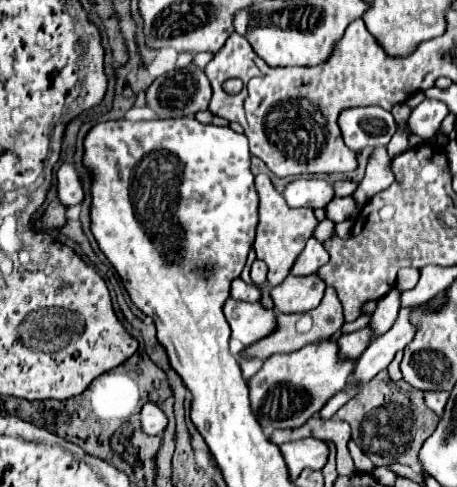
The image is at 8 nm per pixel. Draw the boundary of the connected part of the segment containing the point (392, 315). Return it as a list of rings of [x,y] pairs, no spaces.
[[[390,290],[384,298],[378,300],[376,314],[368,322],[368,328],[372,330],[372,340],[386,334],[390,330],[390,326],[394,324],[396,316],[398,316],[398,310],[400,310],[398,296],[400,296],[398,290]]]

